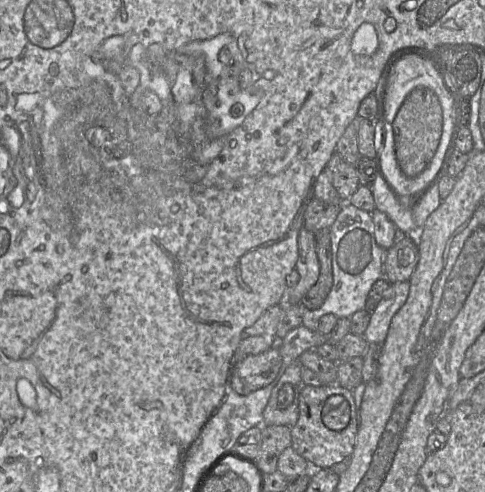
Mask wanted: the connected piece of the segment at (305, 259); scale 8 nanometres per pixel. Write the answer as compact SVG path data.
M303 227L298 237L299 256L296 270L300 279L294 288L289 288L286 304L300 304L303 296L317 282L320 273L320 263L316 252L315 234Z

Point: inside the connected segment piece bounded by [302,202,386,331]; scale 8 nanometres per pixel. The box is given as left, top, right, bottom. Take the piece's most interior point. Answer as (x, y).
(357, 260)

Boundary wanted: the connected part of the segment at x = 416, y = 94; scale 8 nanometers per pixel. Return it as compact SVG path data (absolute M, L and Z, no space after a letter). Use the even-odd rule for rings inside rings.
M415 87L406 96L391 122L395 157L400 170L408 177L418 176L429 166L439 146L442 129L445 129L443 132L448 132L449 127L452 127L453 95L446 87L445 92L447 95L441 87ZM436 92L440 99L447 98L447 110L443 109Z

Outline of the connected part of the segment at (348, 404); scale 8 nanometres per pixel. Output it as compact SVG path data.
M338 383L305 385L299 396L299 417L291 428L292 447L314 469L328 469L351 457L358 428L359 419L352 391Z

